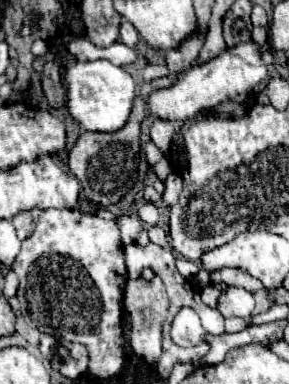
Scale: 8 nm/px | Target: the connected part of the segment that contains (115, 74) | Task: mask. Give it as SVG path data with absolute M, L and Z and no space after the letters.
M108 60L96 62L76 62L66 70L66 108L70 116L86 132L116 132L126 124L126 118L132 110L136 84L132 76L122 68L114 66Z

